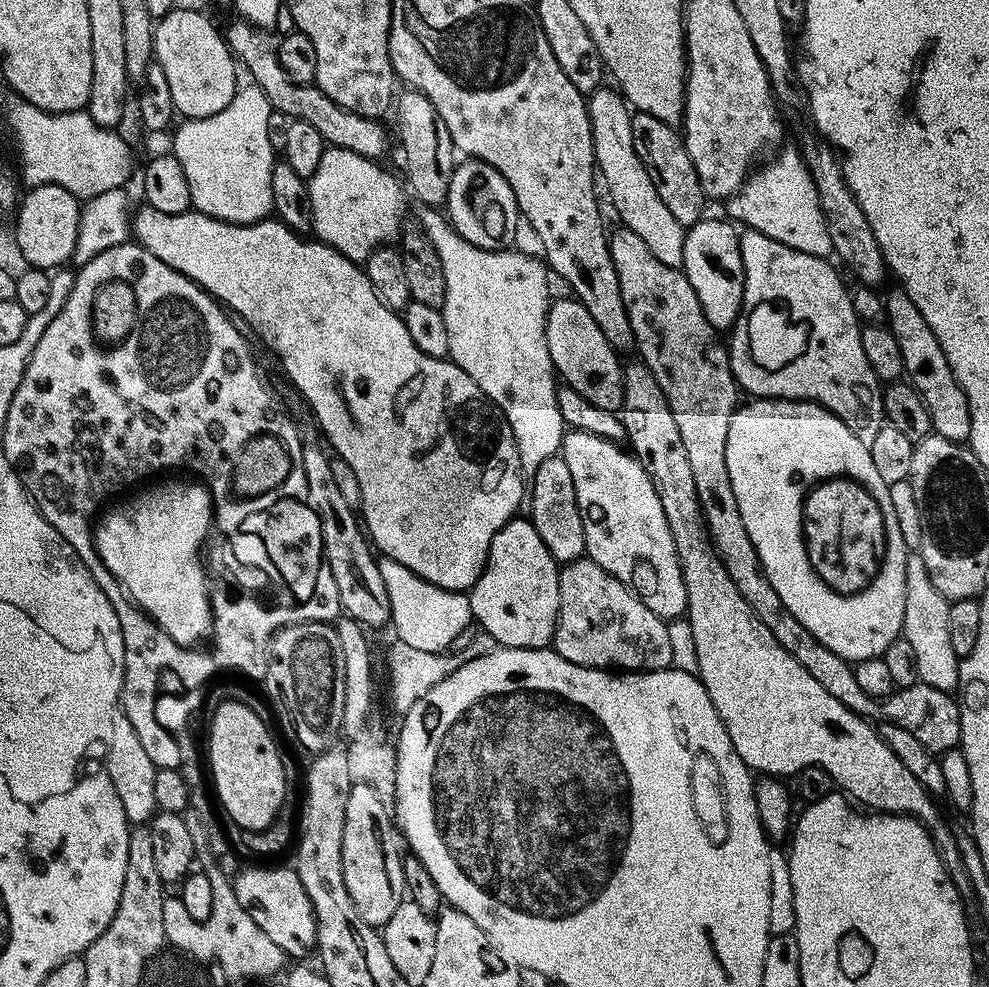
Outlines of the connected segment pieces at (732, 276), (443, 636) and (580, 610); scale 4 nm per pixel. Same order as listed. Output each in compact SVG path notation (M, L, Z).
M705 218L687 229L684 238L684 263L682 271L694 288L710 326L720 334L731 333L740 320L744 308L746 274L740 249L740 232L724 220Z
M387 558L380 560L380 569L382 582L386 582L386 594L390 594L392 624L400 635L397 636L399 643L414 646L414 650L444 654L468 627L473 627L471 602L467 595L434 586L406 566Z
M587 558L560 568L560 613L557 618L554 651L566 662L593 670L643 670L666 672L673 667L668 624L658 618L618 578Z

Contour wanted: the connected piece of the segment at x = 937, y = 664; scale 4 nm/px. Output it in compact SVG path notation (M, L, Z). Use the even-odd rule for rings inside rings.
M919 554L909 555L906 566L906 618L902 636L910 642L910 646L914 646L914 654L918 654L920 683L949 694L959 689L962 663L954 650L954 642L950 642L951 609L950 601L934 590L934 582L930 582L930 574L926 574L926 562Z

